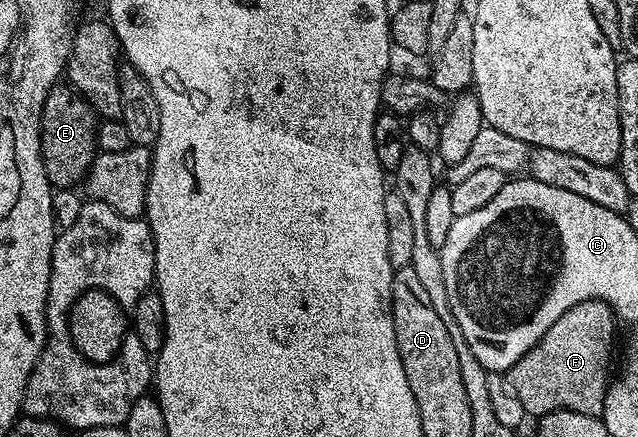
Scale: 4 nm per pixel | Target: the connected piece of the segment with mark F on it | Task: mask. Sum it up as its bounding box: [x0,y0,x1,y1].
[503,301,619,417]

